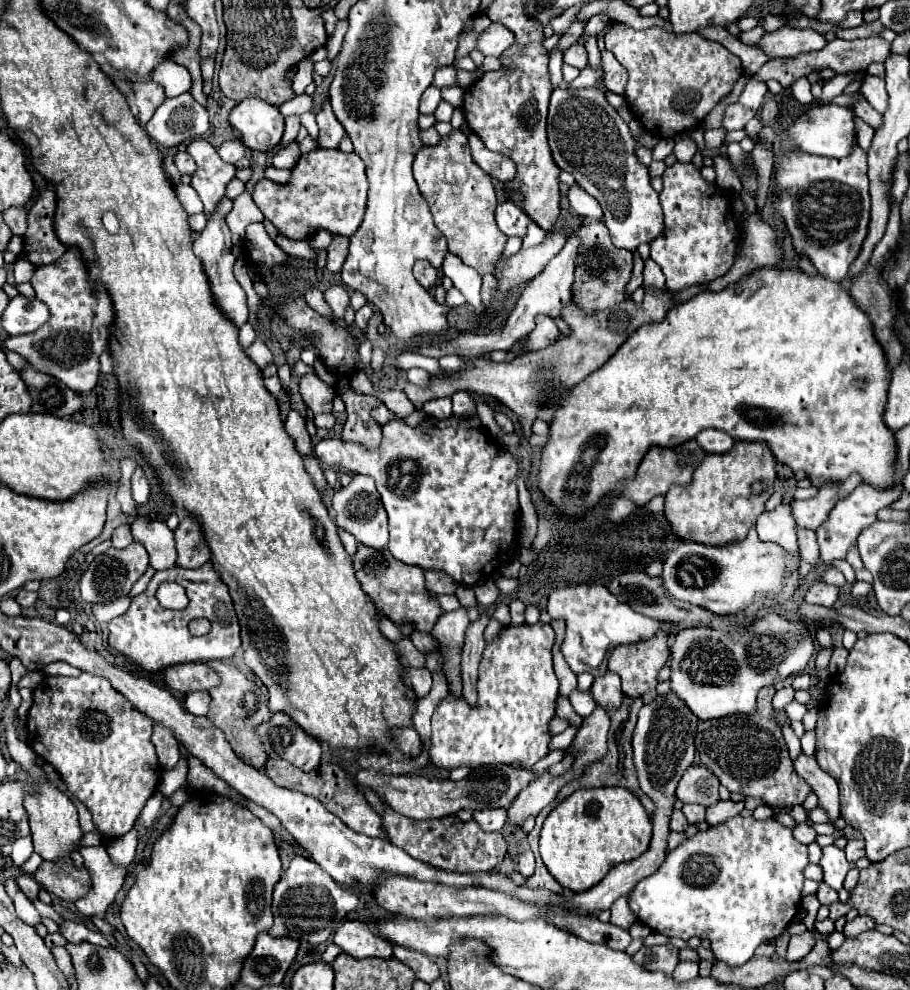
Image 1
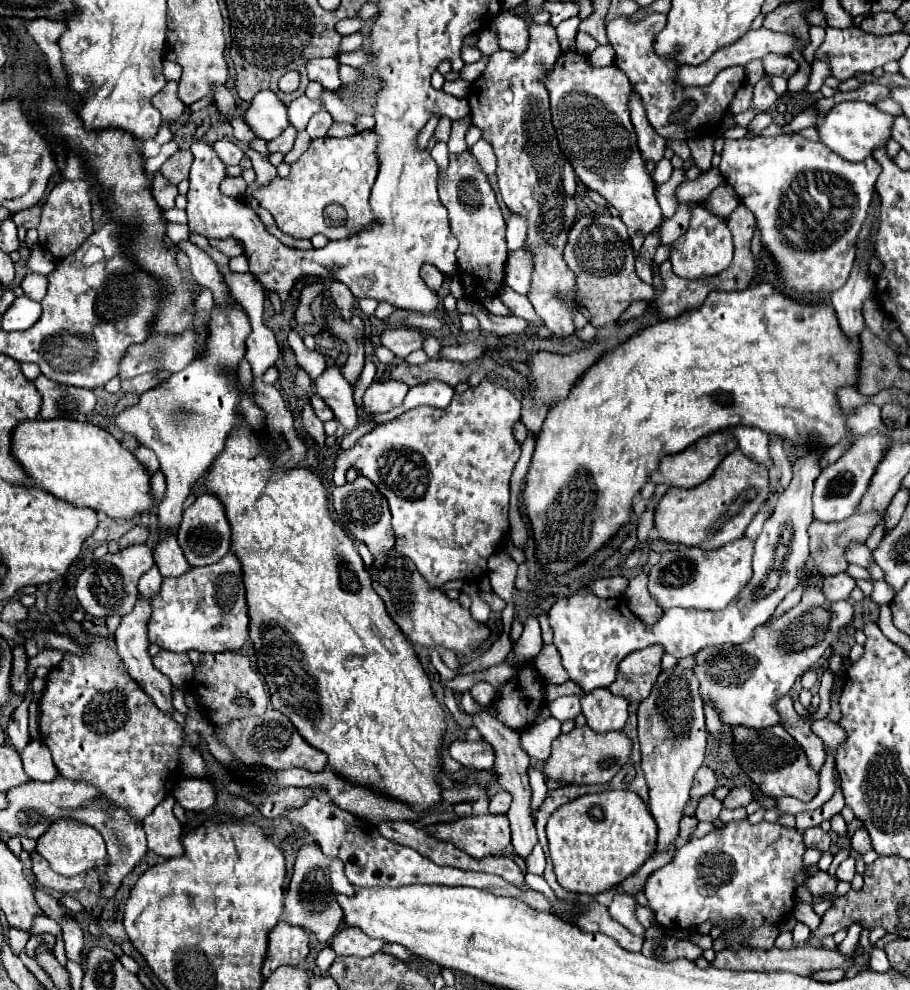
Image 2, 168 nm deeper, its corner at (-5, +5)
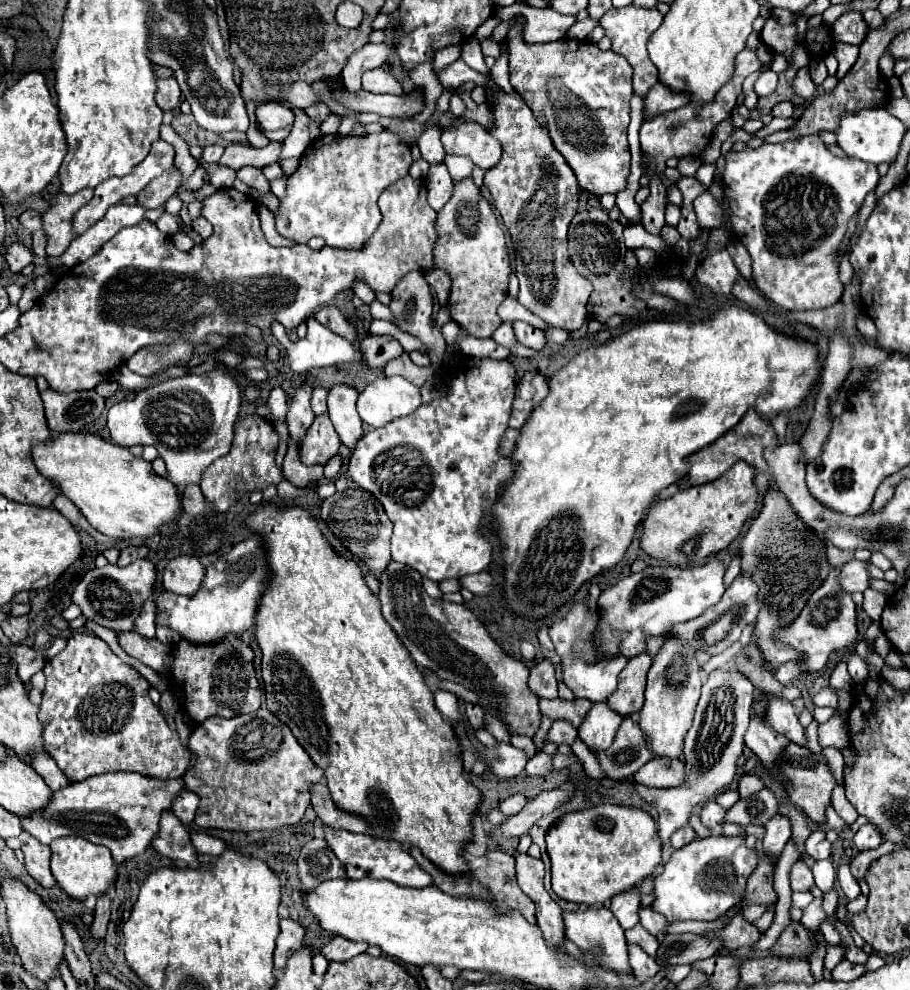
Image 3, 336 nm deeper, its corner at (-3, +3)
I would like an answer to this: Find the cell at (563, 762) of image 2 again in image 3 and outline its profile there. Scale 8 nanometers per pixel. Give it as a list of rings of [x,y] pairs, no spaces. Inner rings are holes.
[[[625,717],[613,739],[611,749],[601,751],[597,755],[597,761],[609,779],[627,779],[653,757],[657,755],[649,751],[639,723]]]

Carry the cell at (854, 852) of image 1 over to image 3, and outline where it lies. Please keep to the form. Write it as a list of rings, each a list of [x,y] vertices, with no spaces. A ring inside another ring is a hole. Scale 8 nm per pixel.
[[[867,823],[867,825],[859,827],[859,831],[853,837],[853,843],[859,851],[875,849],[883,843],[883,835],[881,835],[881,831],[877,831],[877,827],[873,827],[873,823]]]

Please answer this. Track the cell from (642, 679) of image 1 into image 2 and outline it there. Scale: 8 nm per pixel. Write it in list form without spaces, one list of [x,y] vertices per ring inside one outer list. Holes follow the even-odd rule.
[[[651,645],[631,653],[631,657],[625,657],[619,663],[617,679],[609,685],[611,693],[623,695],[629,703],[649,697],[649,691],[655,685],[655,677],[661,673],[663,653],[665,649],[661,645]]]

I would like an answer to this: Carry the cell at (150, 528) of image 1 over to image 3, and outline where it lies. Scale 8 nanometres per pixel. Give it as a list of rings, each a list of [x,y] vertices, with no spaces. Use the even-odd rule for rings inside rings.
[[[175,557],[167,563],[161,585],[177,595],[195,595],[205,577],[205,567],[197,557]]]

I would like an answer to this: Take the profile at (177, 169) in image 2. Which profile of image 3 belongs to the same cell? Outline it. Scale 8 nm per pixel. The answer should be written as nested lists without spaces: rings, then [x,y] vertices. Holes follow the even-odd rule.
[[[179,169],[165,171],[157,179],[153,179],[153,183],[149,183],[143,191],[139,191],[137,203],[145,209],[157,209],[157,207],[165,205],[165,201],[169,197],[175,195],[175,191],[179,189],[179,183],[181,183],[181,171]]]

